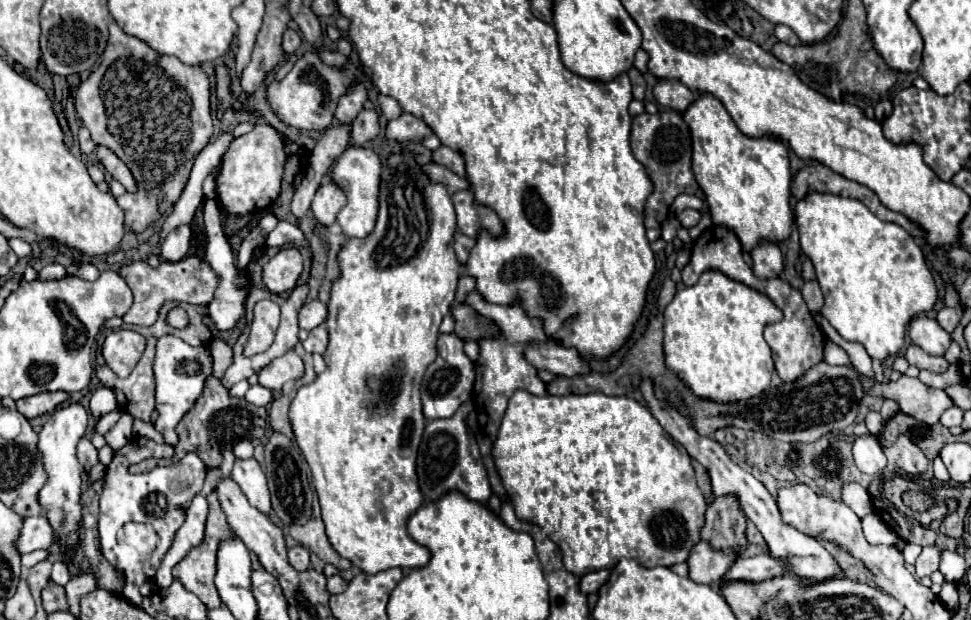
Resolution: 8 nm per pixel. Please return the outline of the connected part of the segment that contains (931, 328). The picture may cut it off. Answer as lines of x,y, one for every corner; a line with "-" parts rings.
917,316
911,320
909,338
931,356
943,356
951,344
951,336
937,324
937,320
927,316

